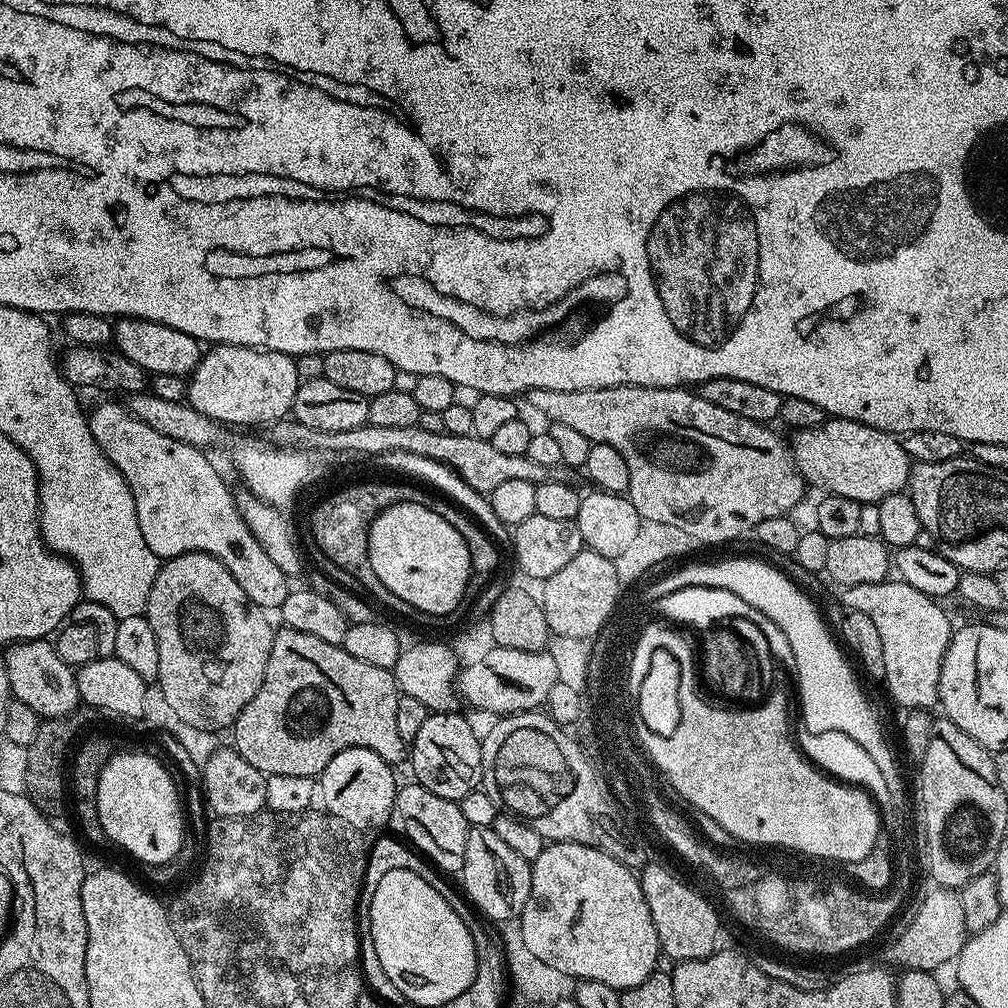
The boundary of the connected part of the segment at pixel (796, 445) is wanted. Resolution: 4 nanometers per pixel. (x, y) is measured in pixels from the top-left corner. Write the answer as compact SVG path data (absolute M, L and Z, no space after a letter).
M828 418L825 419L824 423L818 428L802 428L795 433L796 436L793 440L790 440L790 455L792 457L793 464L796 465L798 471L800 471L801 476L804 477L805 481L809 485L812 484L816 488L821 488L819 491L824 494L831 494L834 496L841 496L842 498L854 498L860 504L879 504L882 498L886 498L890 494L895 492L903 492L908 486L908 476L912 472L913 461L908 460L908 452L899 444L897 437L890 432L883 432L877 428L871 428L865 424L859 424L853 420L841 420L839 418Z

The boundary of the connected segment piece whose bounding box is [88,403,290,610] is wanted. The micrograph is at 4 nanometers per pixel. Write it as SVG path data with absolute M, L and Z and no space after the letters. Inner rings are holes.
M123 403L100 404L93 412L91 409L88 425L94 434L94 442L98 442L104 456L110 458L110 462L114 462L114 466L120 471L122 478L126 478L128 484L136 484L134 496L140 496L136 513L138 516L144 516L144 524L140 529L142 532L148 532L146 540L152 540L150 550L154 550L156 556L171 558L172 540L176 540L176 544L188 544L188 552L205 552L218 558L218 562L222 562L226 570L234 574L234 582L245 588L246 598L250 598L250 602L258 604L260 608L278 610L282 602L286 602L286 594L290 591L289 577L284 576L282 570L274 568L270 554L266 554L258 538L250 534L250 528L236 509L236 499L230 490L229 481L225 479L221 484L200 484L200 480L216 480L222 475L221 469L215 468L204 457L207 455L201 449L150 430L146 422L138 422L138 418L131 416ZM164 484L176 484L176 488L172 488L172 504L168 504L168 508L164 508ZM256 564L268 572L260 572L256 576Z

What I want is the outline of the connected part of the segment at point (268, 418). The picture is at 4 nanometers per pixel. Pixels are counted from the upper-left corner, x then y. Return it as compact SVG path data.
M217 344L209 347L200 357L200 362L186 380L186 400L198 414L218 420L225 426L231 424L265 424L271 426L287 417L292 411L294 394L302 383L295 359L281 352L270 352L263 348Z

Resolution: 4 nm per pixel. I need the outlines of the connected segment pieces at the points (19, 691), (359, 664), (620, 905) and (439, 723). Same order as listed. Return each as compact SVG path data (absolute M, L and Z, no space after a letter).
M47 639L22 640L13 644L3 653L6 664L6 674L10 678L12 695L22 701L34 714L44 720L58 720L71 717L76 707L81 707L82 701L78 694L76 673L69 668L62 658L58 658L55 647Z
M281 627L272 638L270 658L266 662L266 678L262 682L262 686L258 686L258 694L254 694L254 698L250 698L250 702L246 702L246 706L237 714L236 722L230 729L233 740L231 740L231 743L234 745L236 753L242 758L246 758L246 762L250 762L250 766L254 766L257 770L263 772L265 777L274 774L319 777L324 767L330 762L330 758L334 758L334 754L338 754L347 748L374 750L374 754L382 757L387 764L399 766L403 760L404 763L406 760L406 742L402 738L402 734L398 734L397 725L398 698L401 694L401 690L396 684L393 669L370 666L370 662L362 662L360 659L354 658L354 654L347 652L341 645L322 642L322 638L314 638L314 634L302 634L298 630Z
M574 842L549 843L531 865L532 885L519 919L523 941L539 961L554 966L577 982L593 980L617 990L638 986L638 982L646 982L649 974L657 971L659 964L656 963L662 960L658 930L654 930L650 906L646 906L642 886L633 869L602 850Z
M459 711L429 714L422 730L418 730L418 738L410 741L410 764L412 760L415 783L457 802L466 794L477 791L484 776L481 737L478 732L476 736L475 730L460 715Z

